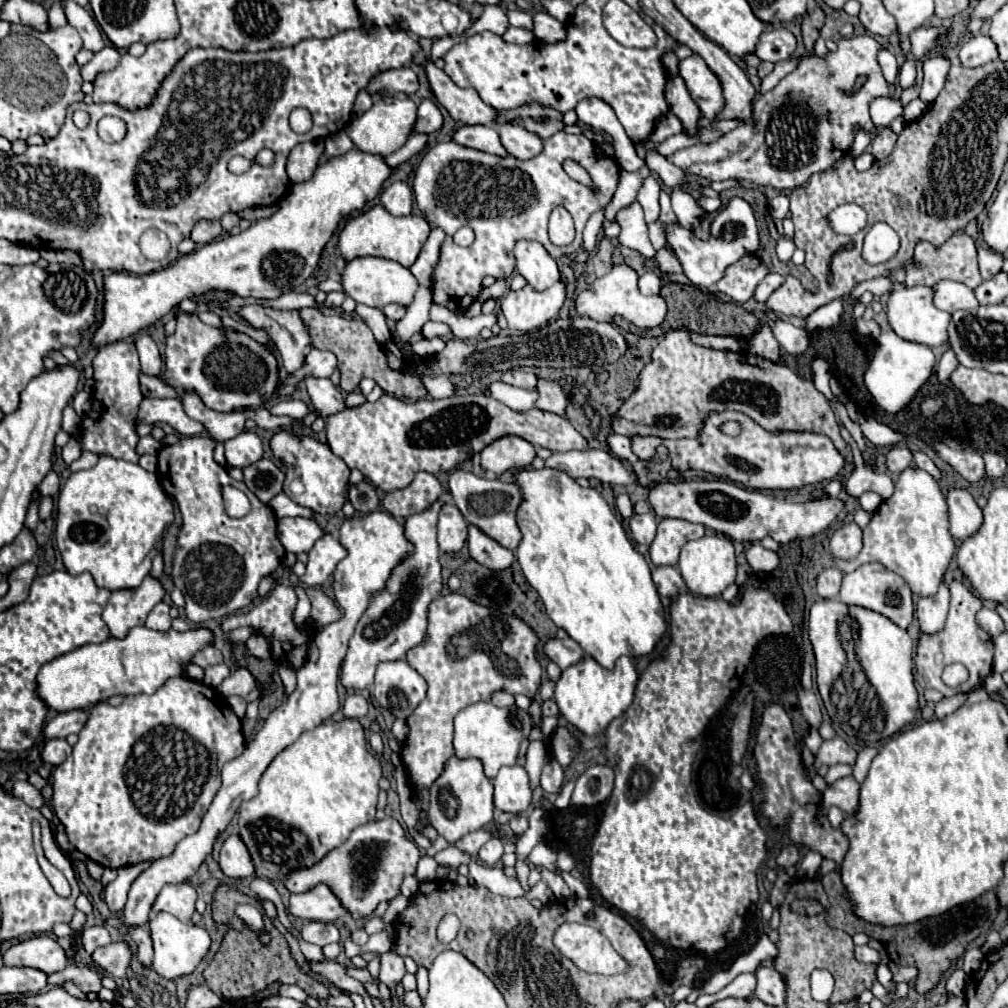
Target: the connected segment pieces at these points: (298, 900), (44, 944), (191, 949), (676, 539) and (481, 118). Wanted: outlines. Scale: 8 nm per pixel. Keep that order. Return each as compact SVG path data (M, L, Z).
M317 885L309 893L291 895L289 911L305 921L335 921L345 913L327 885Z
M35 935L11 945L3 955L3 965L33 967L49 975L61 971L67 965L67 957L63 947L55 939L47 935Z
M169 913L153 915L149 921L149 931L153 939L153 949L155 949L153 969L165 979L175 979L179 975L191 975L197 969L197 965L203 961L203 957L209 953L209 945L211 945L209 933L199 925L183 923Z
M661 519L657 537L651 543L651 561L655 565L675 565L679 561L679 549L689 539L699 539L705 535L705 527L683 521L683 519Z
M433 63L425 65L425 75L429 81L429 87L437 99L439 105L447 109L447 113L457 121L465 125L489 125L495 119L495 109L485 105L475 89L461 89L457 87L443 69L437 69Z

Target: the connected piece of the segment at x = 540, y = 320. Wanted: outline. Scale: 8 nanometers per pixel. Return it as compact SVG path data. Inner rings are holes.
M563 279L557 285L537 293L531 285L519 291L509 291L499 299L501 311L509 323L509 329L533 331L545 327L553 317L557 317L567 297L567 285Z

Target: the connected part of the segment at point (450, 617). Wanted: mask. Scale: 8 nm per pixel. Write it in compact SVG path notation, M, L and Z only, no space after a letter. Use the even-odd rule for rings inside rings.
M449 593L437 597L429 605L429 625L427 635L421 645L409 649L407 663L427 681L427 697L417 705L417 709L407 717L409 735L401 749L403 765L409 771L409 779L415 787L431 787L431 783L441 775L445 761L453 753L453 719L455 715L479 701L489 701L493 691L507 691L511 695L523 693L533 697L541 683L541 665L535 657L537 635L515 615L505 615L489 607L481 607L459 593Z

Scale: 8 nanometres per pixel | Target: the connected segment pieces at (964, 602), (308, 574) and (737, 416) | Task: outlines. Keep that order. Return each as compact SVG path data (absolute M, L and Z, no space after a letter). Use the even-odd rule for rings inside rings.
M953 581L953 603L951 603L951 611L949 617L945 621L945 627L933 635L927 633L919 633L919 645L917 645L917 655L915 655L915 667L917 673L925 679L925 685L931 689L941 691L943 695L955 695L955 693L969 693L971 689L979 687L981 681L991 673L991 659L993 659L993 641L991 635L987 631L983 631L977 625L977 611L983 607L983 601L969 589L965 587L961 581ZM949 663L963 663L969 671L969 679L961 685L961 687L947 687L941 681L941 671L945 665Z
M325 533L309 551L309 561L307 561L307 571L301 577L301 581L309 587L323 585L327 577L335 571L337 563L345 559L345 547L335 539L331 533Z
M737 411L711 415L697 439L667 441L659 437L633 437L631 441L633 453L643 461L649 461L655 455L655 447L665 445L669 449L673 469L699 469L711 475L729 477L731 481L737 481L749 489L801 489L805 485L829 481L845 467L843 455L833 447L829 437L815 433L767 433ZM725 419L737 421L741 425L741 433L735 437L725 435L721 431Z

